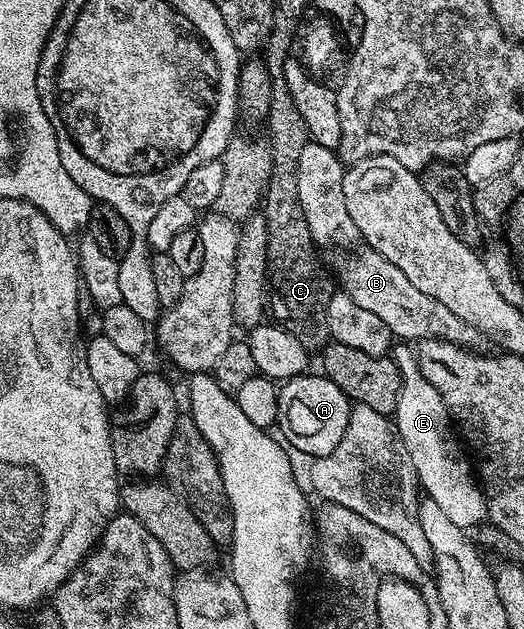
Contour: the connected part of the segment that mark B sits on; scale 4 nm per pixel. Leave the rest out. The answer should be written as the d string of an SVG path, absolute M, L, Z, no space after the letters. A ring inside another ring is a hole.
M368 247L360 248L361 251L340 261L337 269L337 278L340 288L355 299L359 307L374 312L386 323L392 331L394 338L401 341L418 341L427 338L439 338L441 340L455 342L464 348L474 348L483 341L477 329L471 327L463 319L452 314L443 303L432 299L415 287L415 283L391 263L383 255L379 255Z

